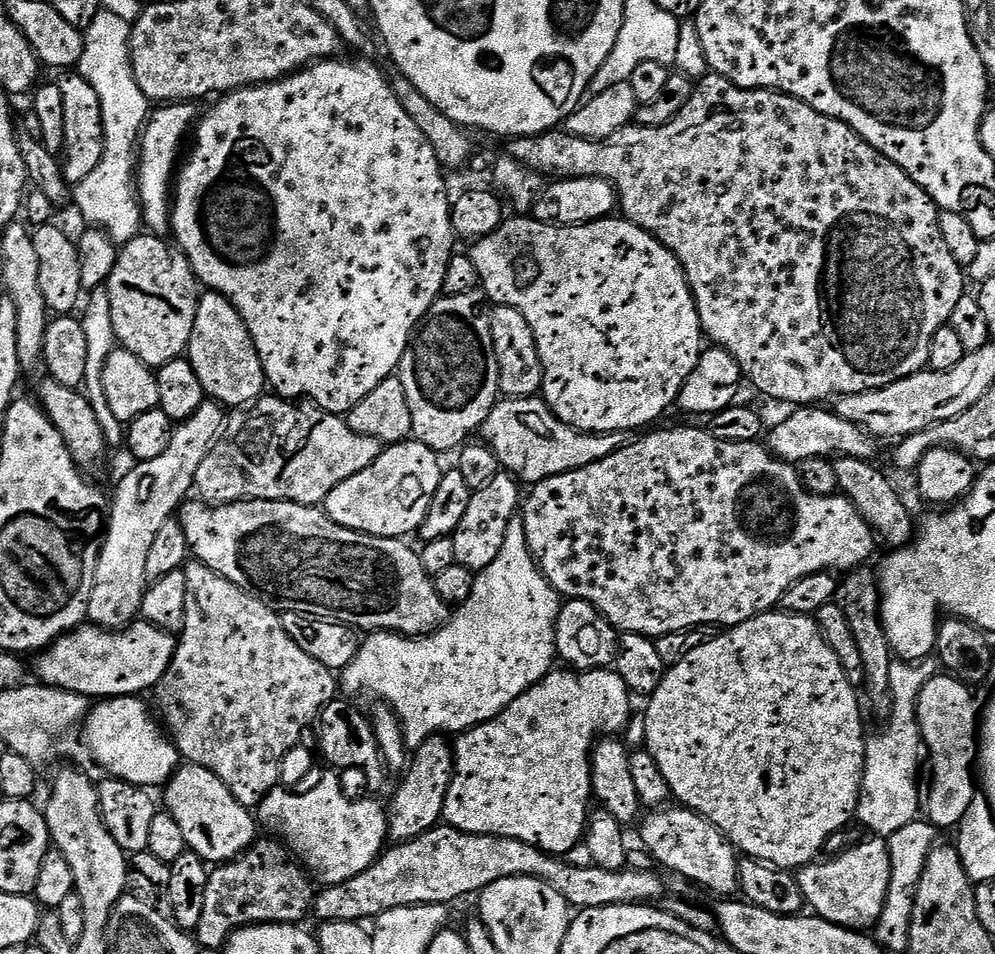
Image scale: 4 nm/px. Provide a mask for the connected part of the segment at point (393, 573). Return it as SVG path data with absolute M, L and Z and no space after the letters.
M192 498L180 505L178 519L186 534L189 553L199 563L265 602L284 604L280 606L309 604L312 607L309 609L319 610L357 630L393 631L405 636L434 632L450 619L449 605L438 598L436 581L422 566L415 547L404 546L405 541L400 538L388 540L385 536L368 536L365 532L338 526L323 507L295 504L289 500L239 500L233 504L210 504Z

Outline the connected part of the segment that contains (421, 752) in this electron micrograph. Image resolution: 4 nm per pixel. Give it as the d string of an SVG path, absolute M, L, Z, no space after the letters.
M444 734L428 736L426 742L411 753L410 763L402 776L404 781L397 786L392 805L386 808L388 834L393 841L413 840L441 823L455 765L453 741Z

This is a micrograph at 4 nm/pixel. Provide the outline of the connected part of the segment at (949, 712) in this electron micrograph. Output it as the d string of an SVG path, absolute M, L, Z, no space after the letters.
M937 674L924 683L916 700L916 721L920 724L920 739L926 760L932 763L932 785L926 788L926 816L937 829L955 829L962 822L966 810L977 799L978 788L972 785L974 761L978 756L978 712L972 701L973 689L952 674Z

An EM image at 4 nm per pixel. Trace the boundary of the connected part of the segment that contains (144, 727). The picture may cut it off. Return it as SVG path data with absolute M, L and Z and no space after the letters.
M114 696L111 698L101 699L99 703L97 703L100 705L98 705L97 708L93 710L93 712L91 709L91 711L87 713L86 719L83 721L82 740L83 743L87 744L88 746L91 759L93 761L97 760L97 762L100 763L106 771L108 771L105 773L107 773L109 777L118 780L125 780L127 784L134 784L137 788L152 790L155 789L155 784L160 784L159 786L167 785L168 781L172 779L173 774L175 774L176 769L181 767L182 757L175 744L173 744L171 739L169 739L169 737L166 735L165 729L158 723L157 717L155 715L153 715L154 717L152 717L151 714L148 713L148 708L143 704L142 701L143 699L141 699L140 696Z

